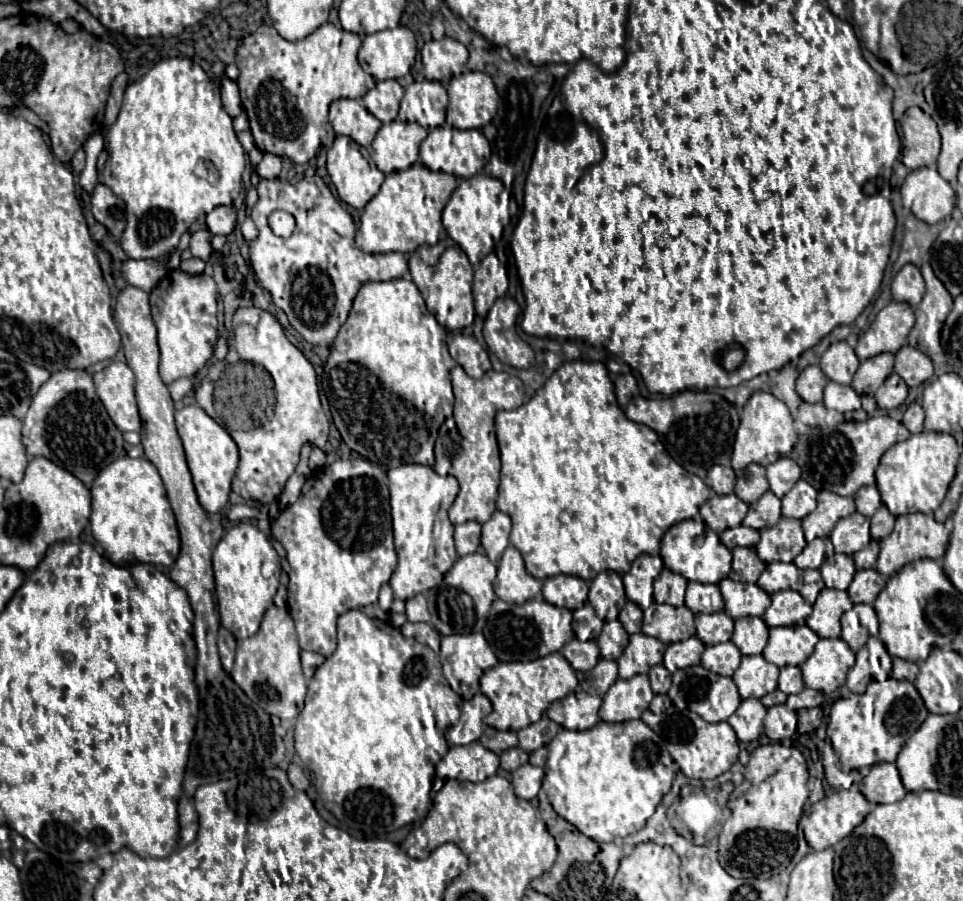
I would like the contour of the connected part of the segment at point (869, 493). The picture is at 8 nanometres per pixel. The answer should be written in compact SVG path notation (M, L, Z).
M868 485L868 487L858 489L854 499L856 499L856 511L862 513L866 519L870 519L876 513L876 509L882 505L876 485Z

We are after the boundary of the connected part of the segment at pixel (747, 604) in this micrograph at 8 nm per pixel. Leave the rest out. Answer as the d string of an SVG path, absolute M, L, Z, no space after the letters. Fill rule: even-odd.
M722 579L720 591L726 601L724 611L730 613L730 617L734 617L734 619L750 617L750 615L760 617L770 605L770 595L764 589L760 589L758 585L746 585L740 581Z

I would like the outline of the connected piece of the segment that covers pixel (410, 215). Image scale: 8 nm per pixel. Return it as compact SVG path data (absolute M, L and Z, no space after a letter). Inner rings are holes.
M414 163L406 171L394 171L386 175L378 195L374 195L362 211L356 245L366 253L412 253L424 243L436 243L442 231L442 209L456 185L458 181L454 175L430 171L422 163Z

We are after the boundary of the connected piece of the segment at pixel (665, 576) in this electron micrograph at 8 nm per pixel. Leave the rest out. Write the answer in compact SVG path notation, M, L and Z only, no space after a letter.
M662 569L662 573L654 581L654 601L680 607L684 605L686 585L688 581L682 575L670 569Z

